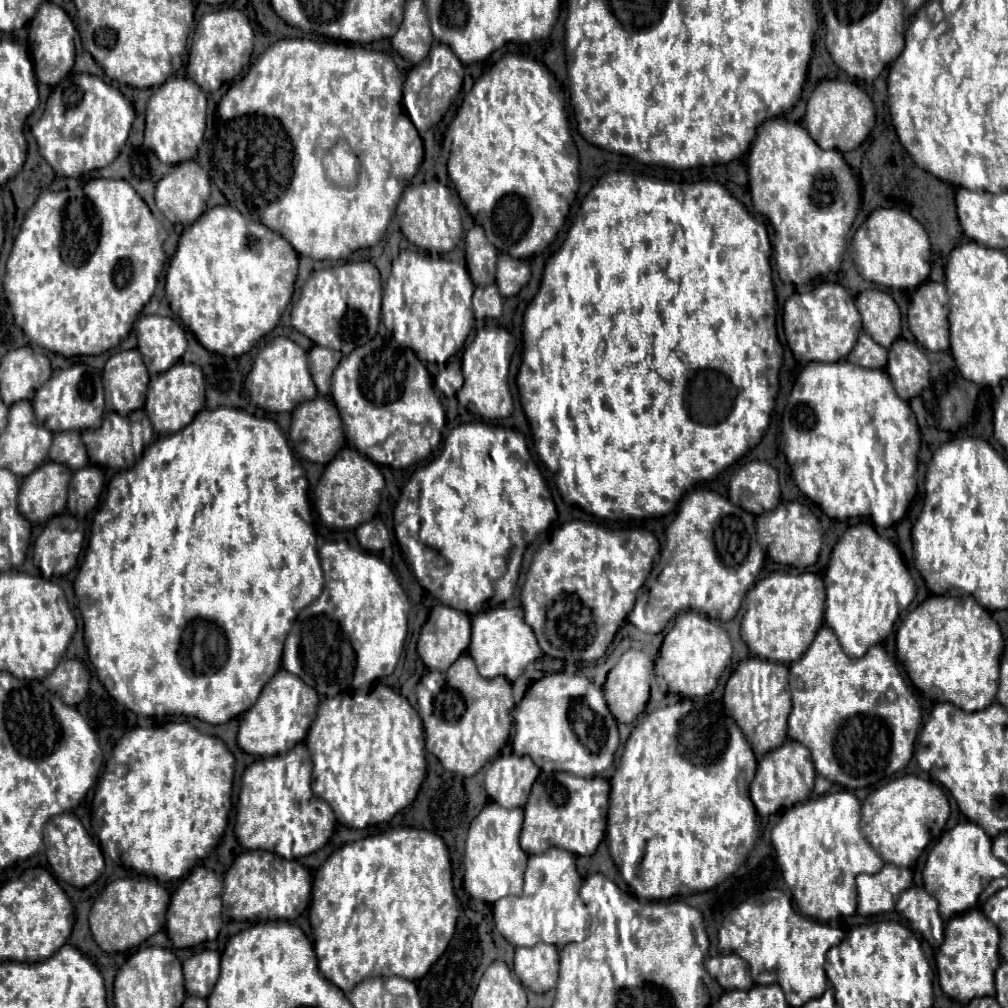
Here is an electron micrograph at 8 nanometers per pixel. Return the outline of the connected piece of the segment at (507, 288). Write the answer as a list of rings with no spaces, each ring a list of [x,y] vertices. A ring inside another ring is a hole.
[[[506,254],[498,256],[498,270],[496,270],[496,284],[504,298],[514,296],[520,288],[530,280],[530,264],[526,260],[518,260]]]

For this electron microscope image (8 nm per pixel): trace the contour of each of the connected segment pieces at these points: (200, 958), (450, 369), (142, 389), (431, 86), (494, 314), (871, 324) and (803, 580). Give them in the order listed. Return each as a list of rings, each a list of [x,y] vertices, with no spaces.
[[[202,950],[182,964],[188,994],[206,998],[212,992],[212,988],[218,980],[218,972],[220,972],[218,960],[220,960],[218,952]]]
[[[448,362],[446,367],[434,377],[435,387],[446,396],[453,396],[463,386],[464,377],[461,364]]]
[[[124,350],[108,358],[102,374],[104,386],[110,392],[110,406],[120,416],[144,408],[148,372],[138,350]]]
[[[434,44],[423,62],[411,69],[403,86],[403,106],[418,131],[429,130],[444,116],[461,91],[464,66],[445,44]]]
[[[494,284],[484,286],[484,288],[476,288],[472,301],[474,317],[480,324],[486,318],[496,320],[502,316],[502,296],[498,294],[498,288]]]
[[[864,290],[856,296],[856,308],[868,336],[884,348],[900,336],[900,310],[894,298],[884,290]]]
[[[774,572],[756,582],[756,586],[746,594],[746,614],[742,618],[742,640],[750,654],[782,664],[798,660],[824,622],[824,600],[824,582],[812,572]]]

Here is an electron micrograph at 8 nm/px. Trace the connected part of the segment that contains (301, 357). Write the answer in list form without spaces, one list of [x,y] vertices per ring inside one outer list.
[[[284,336],[274,338],[258,352],[246,378],[246,388],[252,402],[268,412],[292,412],[300,402],[318,396],[308,370],[308,354],[296,342]]]

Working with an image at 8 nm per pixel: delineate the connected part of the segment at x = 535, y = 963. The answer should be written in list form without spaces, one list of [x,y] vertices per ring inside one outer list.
[[[552,944],[516,948],[514,972],[532,992],[548,992],[558,978],[558,950]]]

